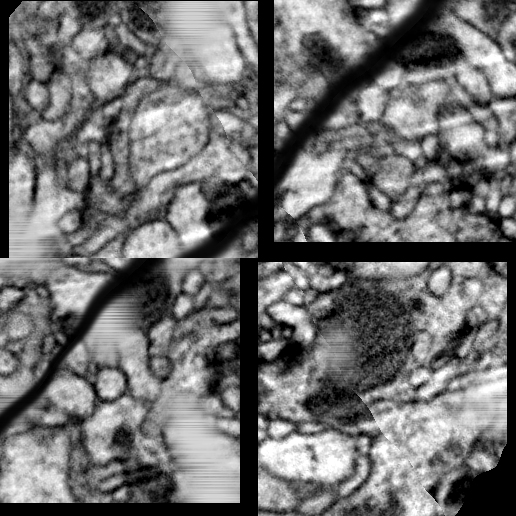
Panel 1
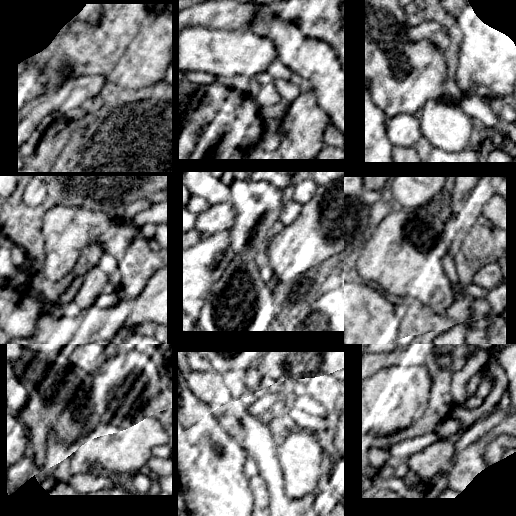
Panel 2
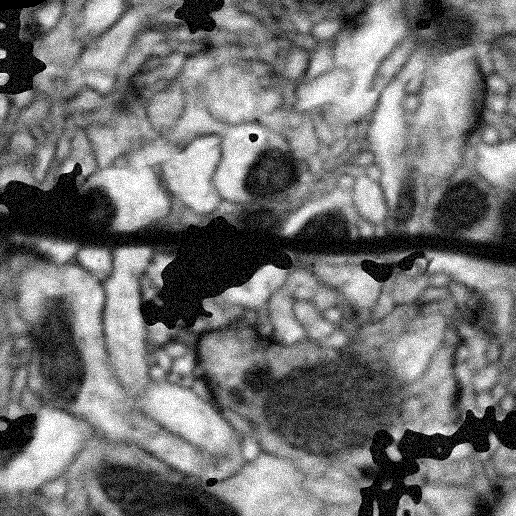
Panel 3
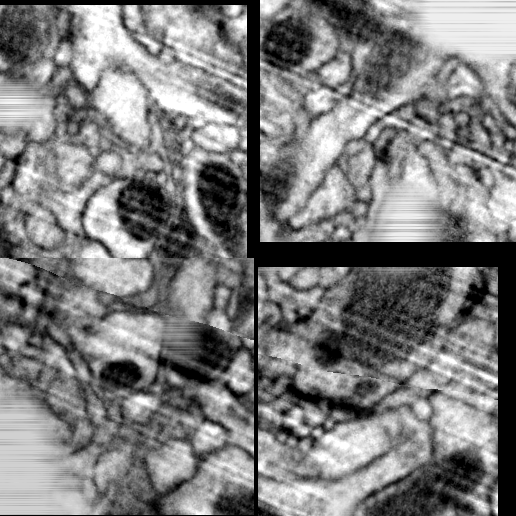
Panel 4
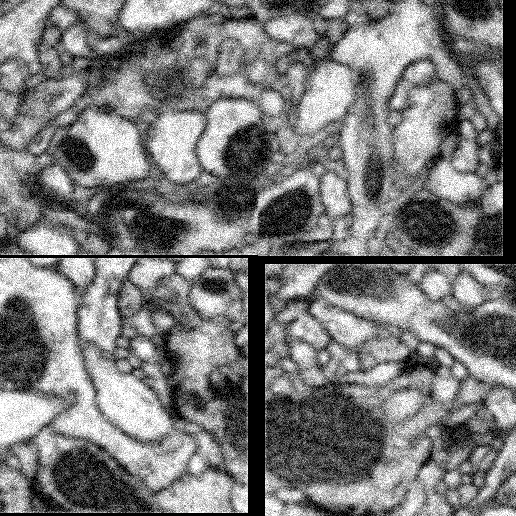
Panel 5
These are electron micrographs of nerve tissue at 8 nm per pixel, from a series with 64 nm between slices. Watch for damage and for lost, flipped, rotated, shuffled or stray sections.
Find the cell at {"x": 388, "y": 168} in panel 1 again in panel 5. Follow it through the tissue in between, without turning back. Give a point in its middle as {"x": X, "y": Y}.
{"x": 381, "y": 348}

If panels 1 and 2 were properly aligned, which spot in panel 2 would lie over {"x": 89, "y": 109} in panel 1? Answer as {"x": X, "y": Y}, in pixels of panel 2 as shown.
{"x": 463, "y": 436}

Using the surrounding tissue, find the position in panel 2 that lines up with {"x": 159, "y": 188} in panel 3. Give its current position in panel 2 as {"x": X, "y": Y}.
{"x": 376, "y": 280}

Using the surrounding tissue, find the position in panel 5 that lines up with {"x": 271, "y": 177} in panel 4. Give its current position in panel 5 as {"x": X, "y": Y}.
{"x": 348, "y": 270}

